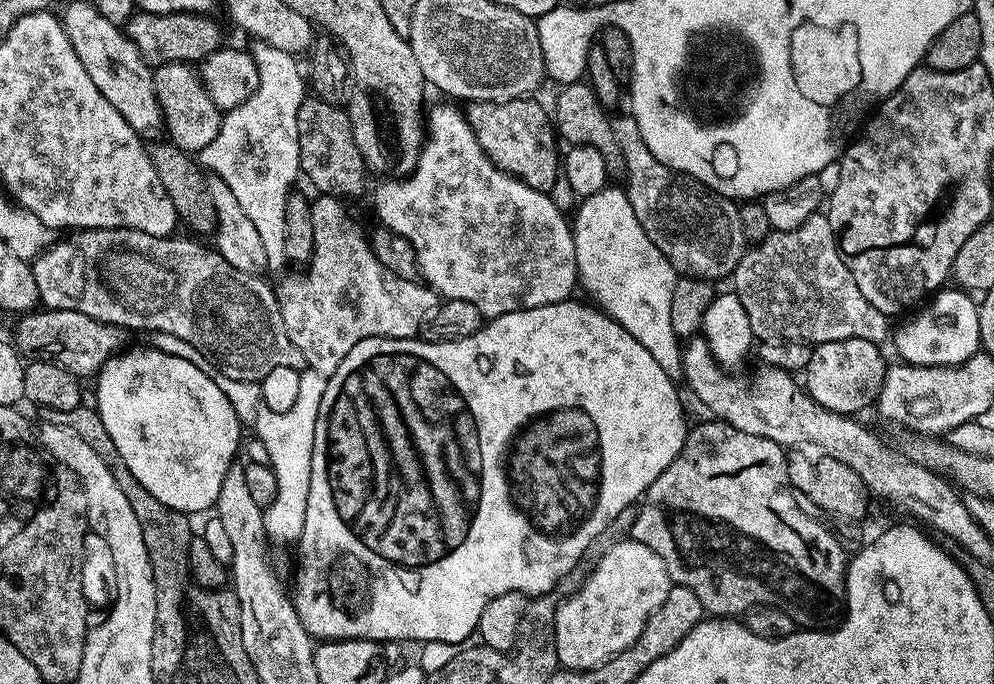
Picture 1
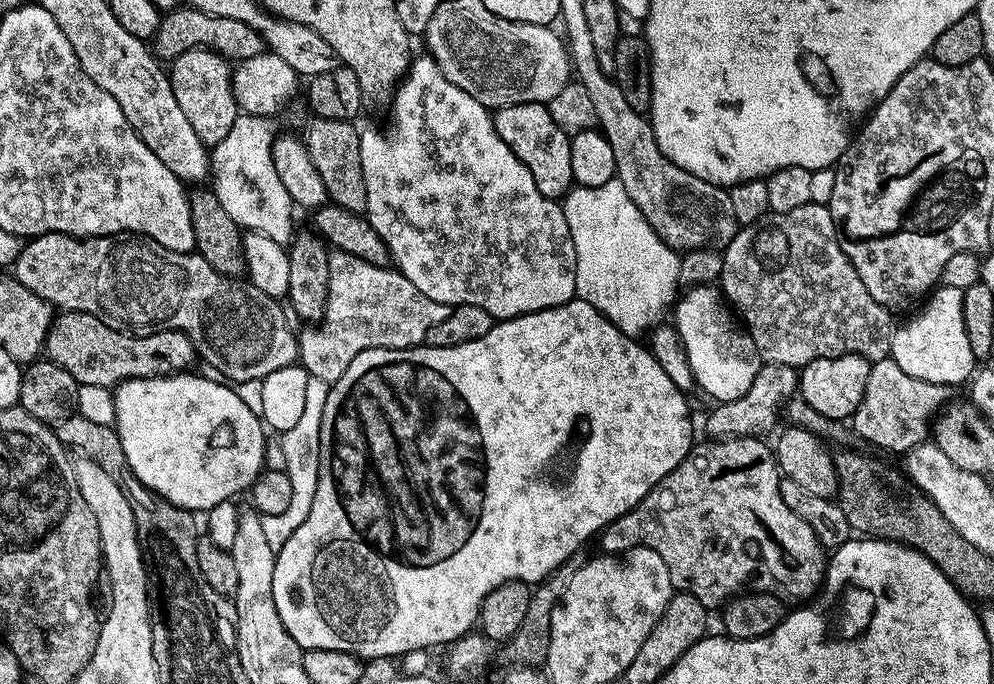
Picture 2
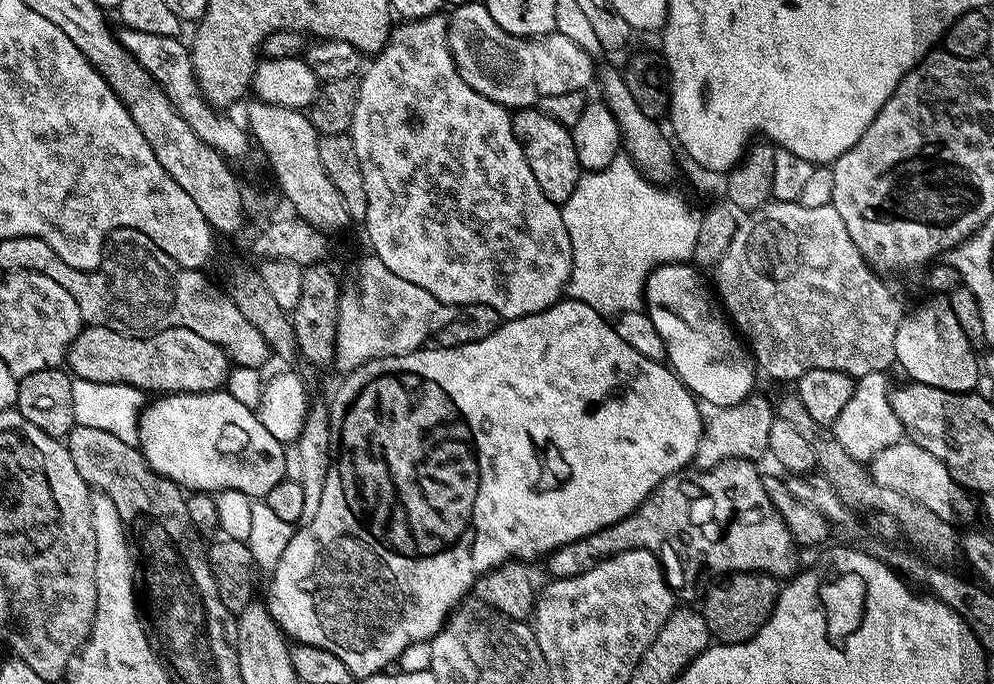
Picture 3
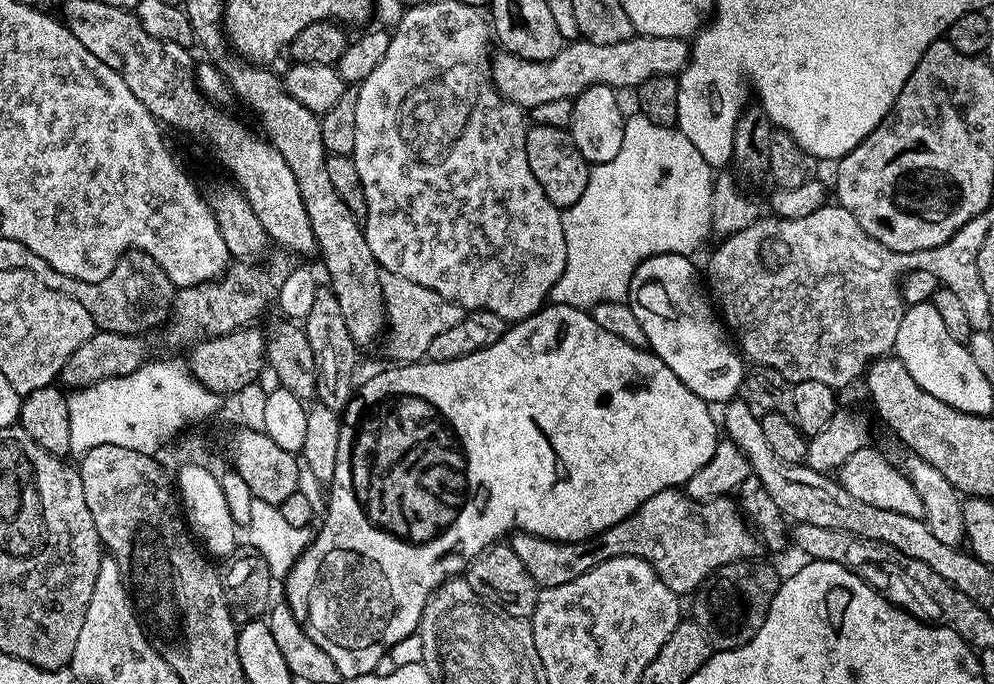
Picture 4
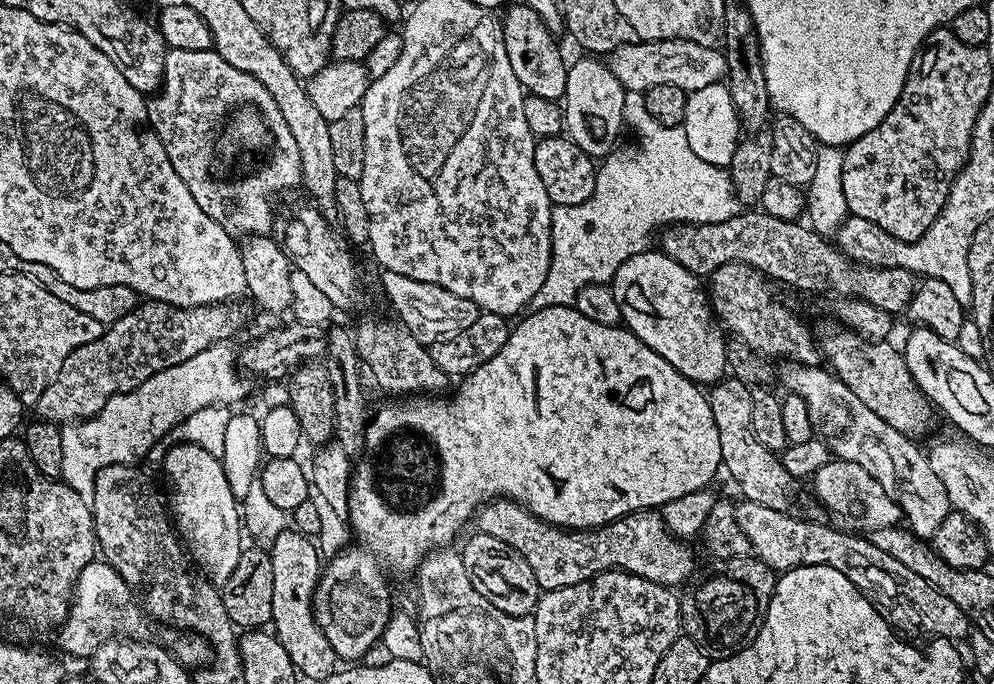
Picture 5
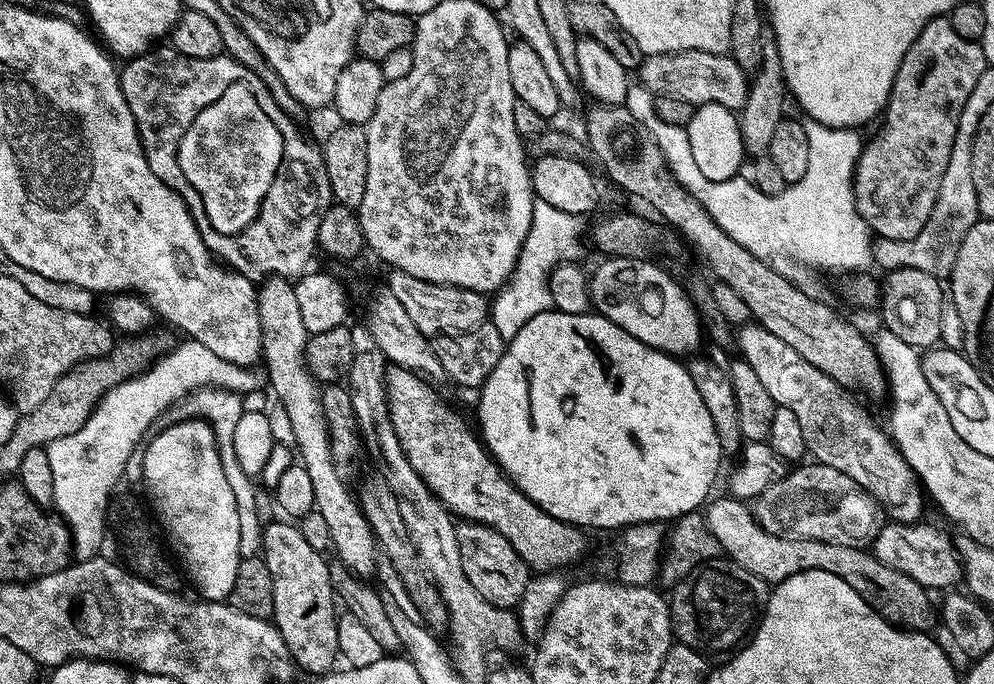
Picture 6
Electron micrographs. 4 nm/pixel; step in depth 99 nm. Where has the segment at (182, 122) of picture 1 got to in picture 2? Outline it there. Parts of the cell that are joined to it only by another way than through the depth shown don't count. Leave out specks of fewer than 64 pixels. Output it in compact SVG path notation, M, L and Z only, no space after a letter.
M195 48L171 61L170 79L174 98L182 106L182 114L194 126L194 134L206 146L222 142L234 126L238 115L236 99L232 96L232 78L229 61L207 48Z

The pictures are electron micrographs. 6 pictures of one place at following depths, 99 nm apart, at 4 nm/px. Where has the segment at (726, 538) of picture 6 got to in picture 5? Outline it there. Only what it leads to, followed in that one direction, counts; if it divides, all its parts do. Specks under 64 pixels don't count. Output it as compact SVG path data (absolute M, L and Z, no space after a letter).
M745 499L735 505L736 527L749 540L751 551L758 559L766 562L766 566L770 566L777 573L783 574L802 566L831 566L833 570L842 570L842 574L846 574L846 578L854 582L859 592L871 594L873 597L889 596L892 600L900 599L901 614L910 623L921 624L929 632L929 637L960 642L964 635L964 639L969 635L968 615L958 606L954 606L954 602L950 602L946 594L930 586L926 578L918 578L914 570L902 566L898 558L890 558L890 554L878 550L878 546L874 546L855 531L839 532L828 524L819 524L816 520L803 520L800 516L792 515Z

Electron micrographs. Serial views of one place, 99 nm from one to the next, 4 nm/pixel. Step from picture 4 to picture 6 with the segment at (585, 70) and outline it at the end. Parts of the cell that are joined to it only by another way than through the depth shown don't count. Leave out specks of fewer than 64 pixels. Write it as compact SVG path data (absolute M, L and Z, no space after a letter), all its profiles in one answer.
M671 52L650 56L641 63L638 75L639 83L653 97L682 98L682 102L690 102L694 106L717 104L729 110L739 110L748 101L749 73L744 72L731 55L722 52Z

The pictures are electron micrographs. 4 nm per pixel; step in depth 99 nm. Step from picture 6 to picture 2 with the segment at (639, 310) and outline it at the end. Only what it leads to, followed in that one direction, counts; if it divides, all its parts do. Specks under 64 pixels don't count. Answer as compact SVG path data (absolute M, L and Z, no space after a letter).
M711 283L697 284L684 293L674 304L674 327L682 338L695 387L713 396L713 401L732 403L742 398L753 385L754 378L758 377L762 361L754 338L734 319L719 287Z

